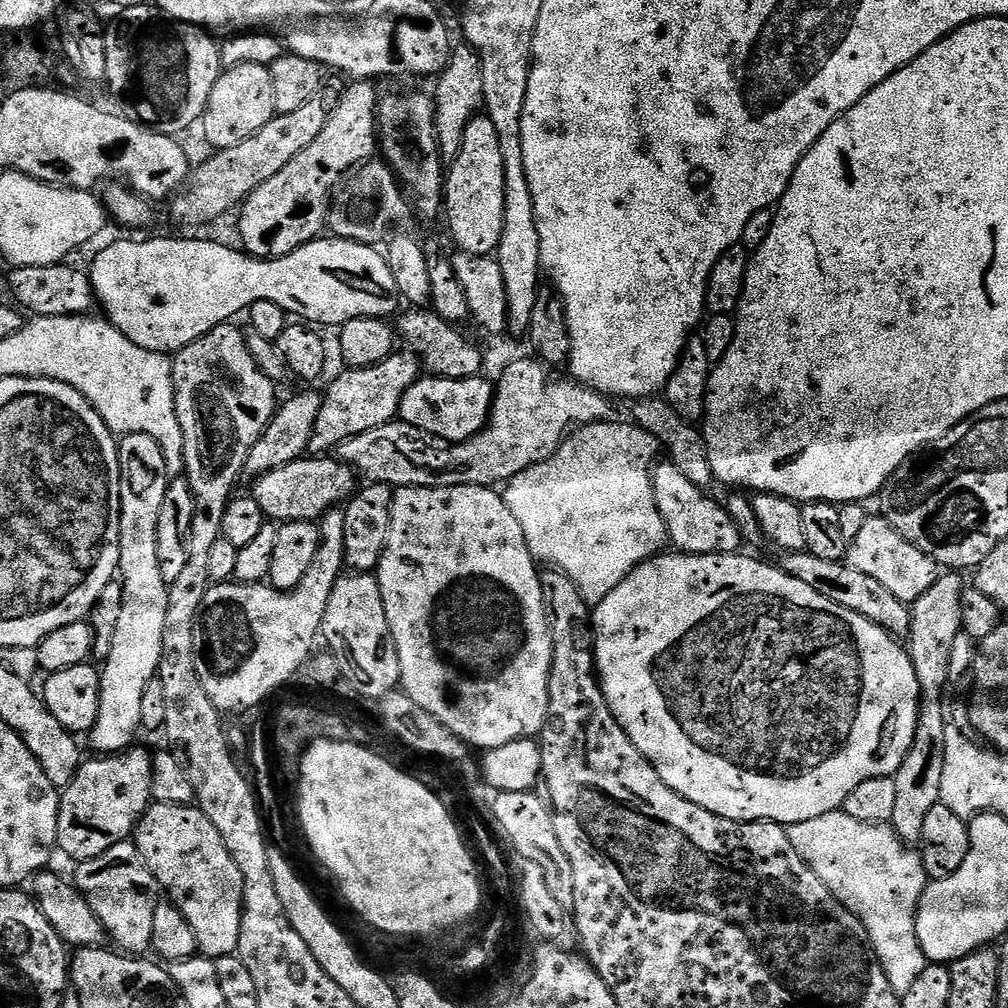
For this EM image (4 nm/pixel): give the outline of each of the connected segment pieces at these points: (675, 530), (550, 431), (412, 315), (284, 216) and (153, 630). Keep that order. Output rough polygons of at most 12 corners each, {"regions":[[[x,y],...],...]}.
{"regions":[[[671,462],[652,470],[671,547],[741,551],[727,507]],[[512,360],[481,432],[451,445],[393,422],[339,459],[393,489],[500,486],[609,397]],[[431,310],[399,313],[399,339],[441,380],[481,375],[484,356]],[[377,85],[341,91],[322,134],[239,209],[239,243],[276,260],[325,231],[378,148]],[[162,446],[120,450],[122,610],[101,669],[94,751],[131,747],[159,673],[169,584]]]}

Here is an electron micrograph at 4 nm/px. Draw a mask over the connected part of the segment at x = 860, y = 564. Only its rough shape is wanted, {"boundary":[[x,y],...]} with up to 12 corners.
{"boundary":[[879,514],[851,537],[846,563],[894,598],[922,598],[936,560]]}

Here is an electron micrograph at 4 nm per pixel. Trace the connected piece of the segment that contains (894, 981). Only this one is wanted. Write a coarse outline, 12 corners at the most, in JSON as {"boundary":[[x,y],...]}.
{"boundary":[[842,810],[787,825],[794,850],[860,919],[902,998],[930,963],[930,883],[888,824]]}

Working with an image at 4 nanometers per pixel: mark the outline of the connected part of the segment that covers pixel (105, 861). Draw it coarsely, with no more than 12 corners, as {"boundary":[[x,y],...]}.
{"boundary":[[135,843],[74,883],[124,954],[147,953],[158,885]]}

